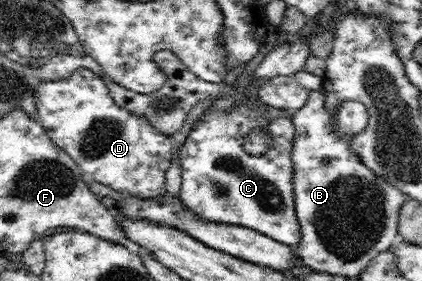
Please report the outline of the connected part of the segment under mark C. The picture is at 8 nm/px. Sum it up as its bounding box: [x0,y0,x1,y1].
[179,101,301,247]

